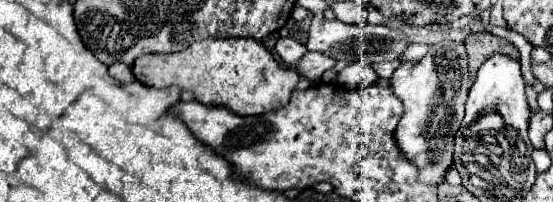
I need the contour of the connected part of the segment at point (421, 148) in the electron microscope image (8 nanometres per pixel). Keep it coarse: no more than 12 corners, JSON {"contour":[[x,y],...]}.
{"contour":[[464,44],[400,64],[398,146],[424,184],[452,166],[468,96]]}

